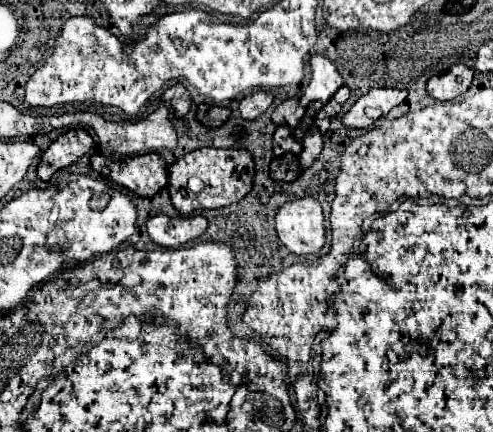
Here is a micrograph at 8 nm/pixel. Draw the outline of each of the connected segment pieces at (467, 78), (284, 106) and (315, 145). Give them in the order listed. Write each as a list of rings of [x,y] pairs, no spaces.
[[[454,64],[444,74],[432,76],[428,80],[428,94],[436,100],[454,100],[456,96],[464,94],[472,86],[474,70],[464,64]]]
[[[298,98],[284,100],[272,114],[274,124],[288,124],[290,128],[296,128],[302,116],[304,116],[304,108],[298,104]]]
[[[312,126],[306,132],[302,144],[304,144],[304,150],[300,154],[300,162],[302,162],[302,168],[308,168],[318,158],[318,154],[322,152],[322,146],[324,146],[324,136],[320,134],[318,126]]]

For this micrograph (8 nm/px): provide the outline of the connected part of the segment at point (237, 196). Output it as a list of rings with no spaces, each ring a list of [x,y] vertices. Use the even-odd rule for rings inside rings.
[[[202,148],[186,154],[170,166],[168,190],[178,212],[190,214],[194,210],[212,210],[242,200],[254,182],[254,158],[248,150],[218,150]]]

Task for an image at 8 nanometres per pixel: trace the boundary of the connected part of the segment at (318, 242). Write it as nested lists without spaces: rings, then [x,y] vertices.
[[[312,196],[284,204],[276,214],[276,230],[292,254],[318,254],[326,242],[322,206]]]

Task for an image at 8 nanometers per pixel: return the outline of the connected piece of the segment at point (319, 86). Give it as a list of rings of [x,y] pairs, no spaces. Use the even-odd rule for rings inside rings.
[[[312,56],[310,64],[312,64],[312,80],[300,98],[302,106],[308,106],[314,100],[328,102],[334,96],[334,92],[340,86],[344,86],[340,72],[326,56]]]

